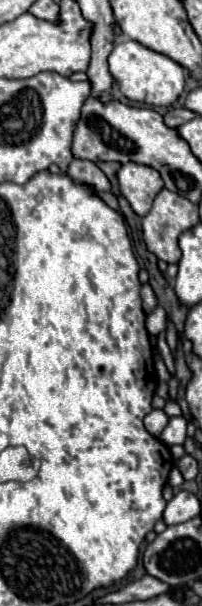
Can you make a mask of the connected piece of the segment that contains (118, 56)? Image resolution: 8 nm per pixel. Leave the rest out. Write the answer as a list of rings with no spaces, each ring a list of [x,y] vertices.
[[[121,39],[119,43],[115,43],[109,55],[109,71],[117,79],[117,85],[121,87],[121,93],[127,99],[147,105],[175,103],[183,93],[183,85],[185,85],[185,73],[177,61],[173,61],[163,53],[147,49],[133,39]]]

